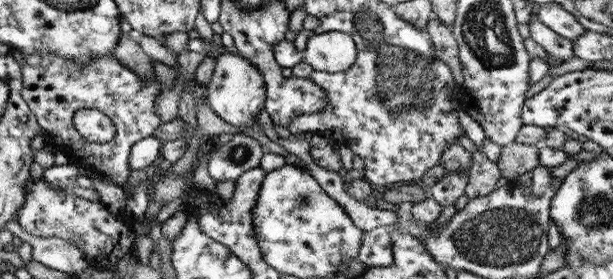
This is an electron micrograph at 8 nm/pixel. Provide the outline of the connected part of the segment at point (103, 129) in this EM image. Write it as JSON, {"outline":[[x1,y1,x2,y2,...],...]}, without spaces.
{"outline":[[80,109,73,118,76,130,92,143,108,143,115,135,114,123,102,111,96,109]]}

